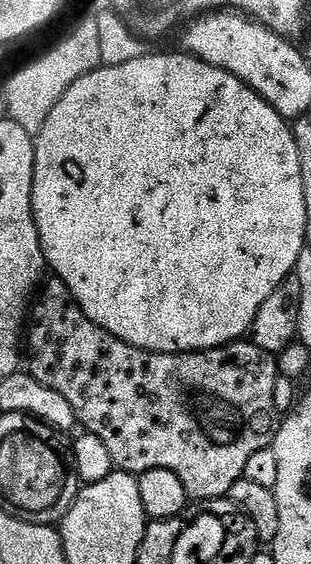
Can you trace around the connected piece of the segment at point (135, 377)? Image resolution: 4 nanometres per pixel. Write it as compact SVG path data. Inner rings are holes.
M54 278L48 280L48 284L46 281L42 285L41 291L30 309L29 323L25 328L26 371L30 372L33 378L37 378L37 382L41 382L41 386L49 386L49 390L57 390L57 394L61 394L69 401L69 406L73 406L76 421L80 425L84 424L82 427L86 431L101 438L101 442L105 442L109 454L113 454L113 462L118 471L138 474L154 468L173 470L173 474L177 474L177 478L181 478L181 483L185 486L188 497L192 501L202 502L226 497L233 482L243 479L243 471L245 465L249 463L249 458L253 458L253 454L257 454L257 450L272 447L277 431L277 413L273 406L273 386L276 378L281 375L281 368L275 361L278 359L272 353L261 350L257 345L252 344L247 338L237 340L233 344L222 344L219 348L206 348L203 352L150 352L144 348L138 348L129 342L121 342L121 338L101 330L101 326L92 322L80 310L79 304L65 286L65 282Z

